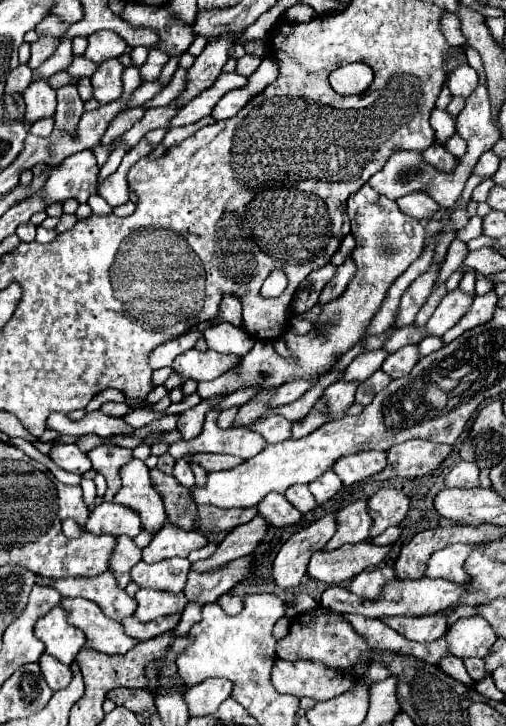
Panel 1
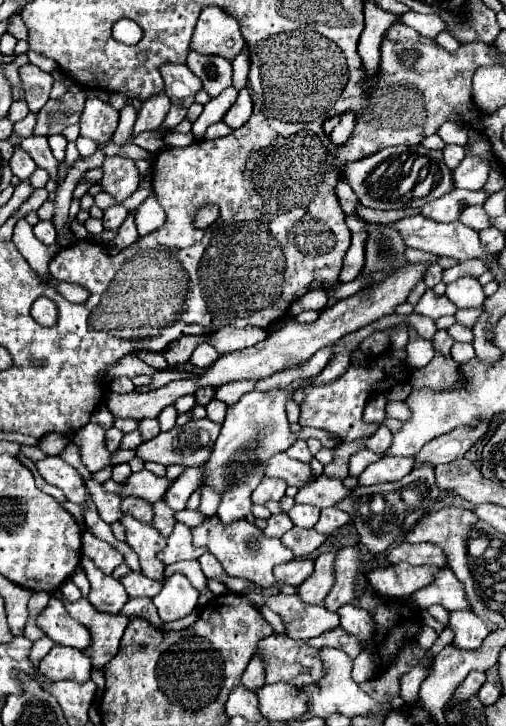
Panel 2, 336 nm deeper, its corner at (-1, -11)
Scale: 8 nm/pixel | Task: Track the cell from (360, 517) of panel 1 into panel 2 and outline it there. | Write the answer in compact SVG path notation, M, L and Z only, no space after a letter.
M336 550L324 552L316 558L316 568L310 578L306 578L298 586L298 596L302 596L304 602L310 604L322 604L326 594L334 586L334 560L336 560Z

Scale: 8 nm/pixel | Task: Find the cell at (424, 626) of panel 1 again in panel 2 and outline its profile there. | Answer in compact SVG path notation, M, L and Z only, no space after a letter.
M444 568L442 572L438 572L434 584L418 590L414 594L414 600L423 610L435 604L442 605L448 612L470 610L470 602L466 598L464 586L454 576L454 572L450 572L450 568Z

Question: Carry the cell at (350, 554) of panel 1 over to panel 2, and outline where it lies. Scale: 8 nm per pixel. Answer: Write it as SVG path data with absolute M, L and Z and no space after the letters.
M402 542L402 544L398 544L396 548L392 548L386 554L386 560L390 564L408 562L408 564L414 564L414 566L420 566L420 564L446 566L442 550L438 546L434 546L434 544L410 544L410 542Z

